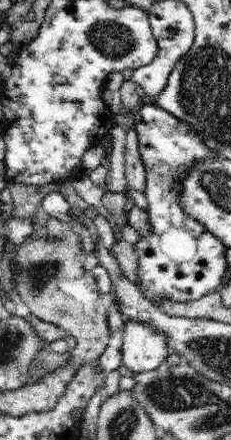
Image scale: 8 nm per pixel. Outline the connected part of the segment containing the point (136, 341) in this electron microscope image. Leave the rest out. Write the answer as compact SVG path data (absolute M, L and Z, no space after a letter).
M124 320L125 331L122 337L121 365L142 373L158 369L167 359L166 336L151 327L138 323L138 320Z

